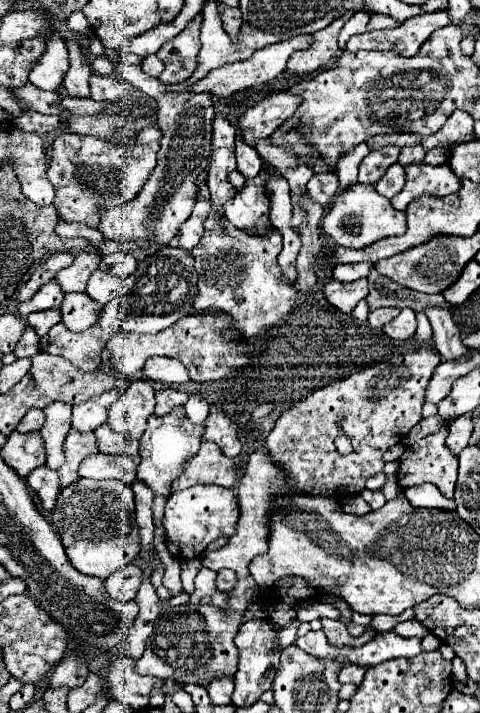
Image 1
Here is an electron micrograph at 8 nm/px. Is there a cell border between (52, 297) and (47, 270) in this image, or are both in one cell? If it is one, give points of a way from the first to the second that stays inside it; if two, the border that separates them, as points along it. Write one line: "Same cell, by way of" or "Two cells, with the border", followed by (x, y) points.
Two cells, with the border (18, 303), (30, 300), (45, 284), (47, 284), (47, 282), (50, 282), (52, 279), (55, 279)

